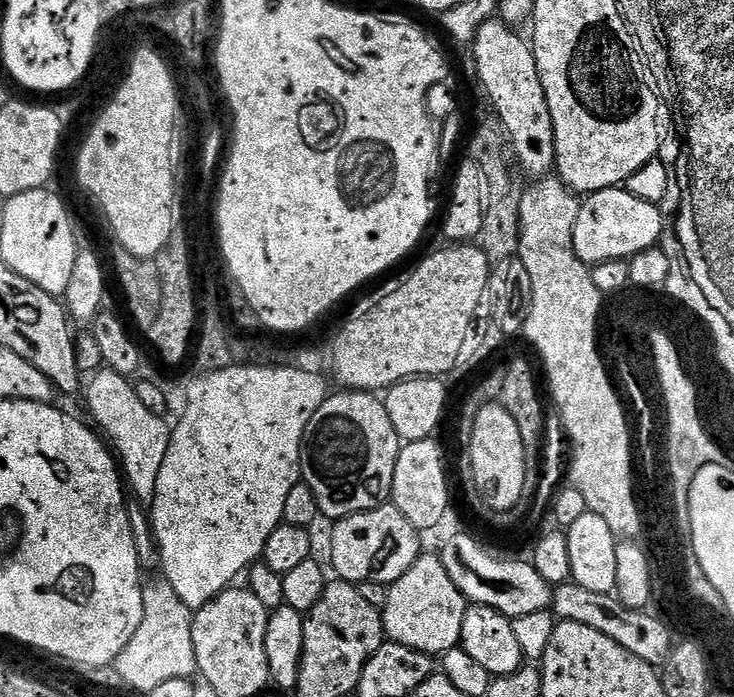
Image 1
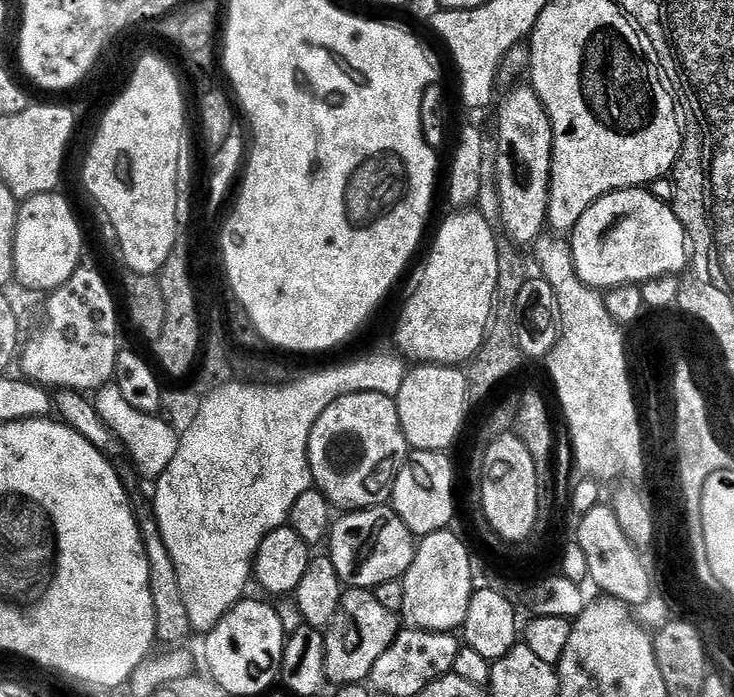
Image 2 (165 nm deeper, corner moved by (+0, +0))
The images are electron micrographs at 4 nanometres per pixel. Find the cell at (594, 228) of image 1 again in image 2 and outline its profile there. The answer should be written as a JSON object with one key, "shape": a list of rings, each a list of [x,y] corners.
{"shape":[[[621,188],[598,198],[578,218],[578,226],[570,233],[572,257],[578,278],[597,290],[611,290],[628,285],[642,285],[663,276],[680,276],[690,264],[690,241],[687,230],[675,216],[671,203],[659,201],[649,190]]]}

